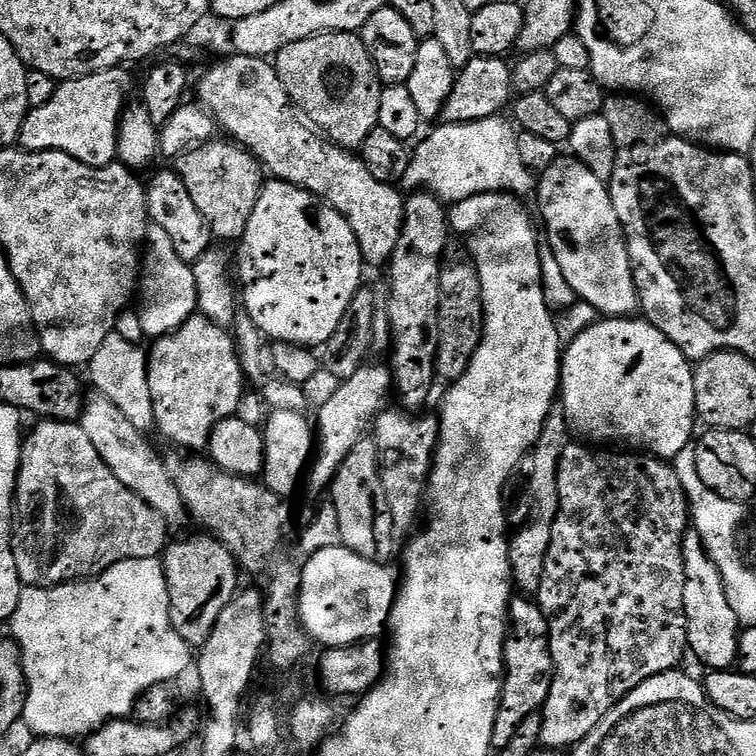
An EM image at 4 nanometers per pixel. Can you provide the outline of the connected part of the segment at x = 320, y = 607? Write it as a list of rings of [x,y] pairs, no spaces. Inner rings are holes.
[[[343,546],[318,550],[305,560],[300,574],[300,620],[317,645],[341,648],[385,635],[398,591],[385,565],[358,558]]]

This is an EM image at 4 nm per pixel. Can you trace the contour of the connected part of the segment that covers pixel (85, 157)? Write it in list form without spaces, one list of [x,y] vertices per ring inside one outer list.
[[[123,67],[107,68],[92,76],[63,81],[46,106],[29,111],[20,131],[19,147],[29,152],[65,152],[91,168],[105,168],[113,163],[117,159],[116,136],[121,113],[132,84],[124,72],[127,71]]]

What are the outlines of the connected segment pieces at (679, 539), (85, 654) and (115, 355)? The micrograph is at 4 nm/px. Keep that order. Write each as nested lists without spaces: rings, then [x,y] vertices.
[[[569,442],[564,445],[562,458],[558,462],[558,503],[556,521],[552,524],[550,550],[546,554],[546,570],[542,570],[542,582],[538,603],[548,623],[548,641],[552,655],[552,685],[542,709],[542,730],[540,744],[548,748],[575,749],[606,718],[606,714],[630,690],[642,686],[650,678],[663,672],[681,667],[680,659],[689,651],[688,623],[684,613],[682,594],[686,591],[686,570],[684,569],[684,534],[690,528],[688,496],[675,467],[669,461],[651,454],[627,456],[624,450],[605,450],[600,446],[589,446],[584,442]]]
[[[138,558],[118,562],[110,566],[101,576],[94,576],[87,580],[73,580],[67,584],[55,584],[52,588],[25,587],[18,598],[18,610],[14,610],[10,621],[11,635],[20,646],[20,654],[24,657],[24,676],[28,679],[28,697],[22,717],[23,727],[28,727],[33,737],[36,738],[81,738],[101,728],[109,720],[122,720],[131,717],[136,711],[136,699],[140,697],[150,686],[158,682],[179,681],[179,676],[184,671],[191,669],[194,664],[194,650],[174,630],[170,622],[170,594],[166,586],[166,574],[164,565],[157,558]]]
[[[113,330],[109,332],[106,342],[102,342],[98,354],[94,354],[94,358],[86,366],[86,372],[92,375],[92,388],[100,392],[106,398],[110,398],[110,402],[114,402],[114,406],[118,406],[118,410],[122,410],[122,414],[126,414],[126,419],[131,422],[139,432],[147,433],[148,427],[151,429],[155,425],[154,418],[154,402],[150,398],[150,382],[148,381],[148,352],[140,349],[138,345],[131,344],[124,336],[119,336],[119,331]]]

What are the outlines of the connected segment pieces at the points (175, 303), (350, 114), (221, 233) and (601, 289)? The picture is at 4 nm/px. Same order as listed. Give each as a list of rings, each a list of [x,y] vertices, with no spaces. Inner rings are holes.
[[[149,223],[142,249],[141,268],[138,277],[138,320],[144,333],[159,338],[167,336],[178,326],[195,315],[198,308],[197,284],[191,265],[179,258],[174,244],[162,226]]]
[[[319,32],[316,36],[302,38],[302,42],[294,42],[281,52],[277,52],[274,63],[282,86],[286,86],[286,94],[292,100],[293,105],[301,113],[305,112],[303,115],[311,127],[319,130],[340,148],[359,149],[366,134],[370,134],[370,130],[378,127],[378,102],[382,85],[376,76],[374,62],[370,54],[366,54],[366,46],[361,42],[357,33]]]
[[[220,139],[190,148],[175,157],[174,170],[182,182],[186,182],[186,191],[190,193],[194,206],[198,206],[198,214],[206,218],[206,226],[213,237],[220,242],[239,242],[244,239],[244,231],[250,222],[250,214],[254,214],[266,176],[260,161],[247,148]]]
[[[557,158],[539,177],[540,216],[548,227],[546,244],[552,248],[554,257],[562,268],[569,285],[583,303],[594,306],[604,318],[628,318],[637,311],[636,283],[632,277],[632,263],[628,257],[628,241],[620,228],[618,214],[614,214],[608,184],[594,178],[590,170],[575,158]]]

